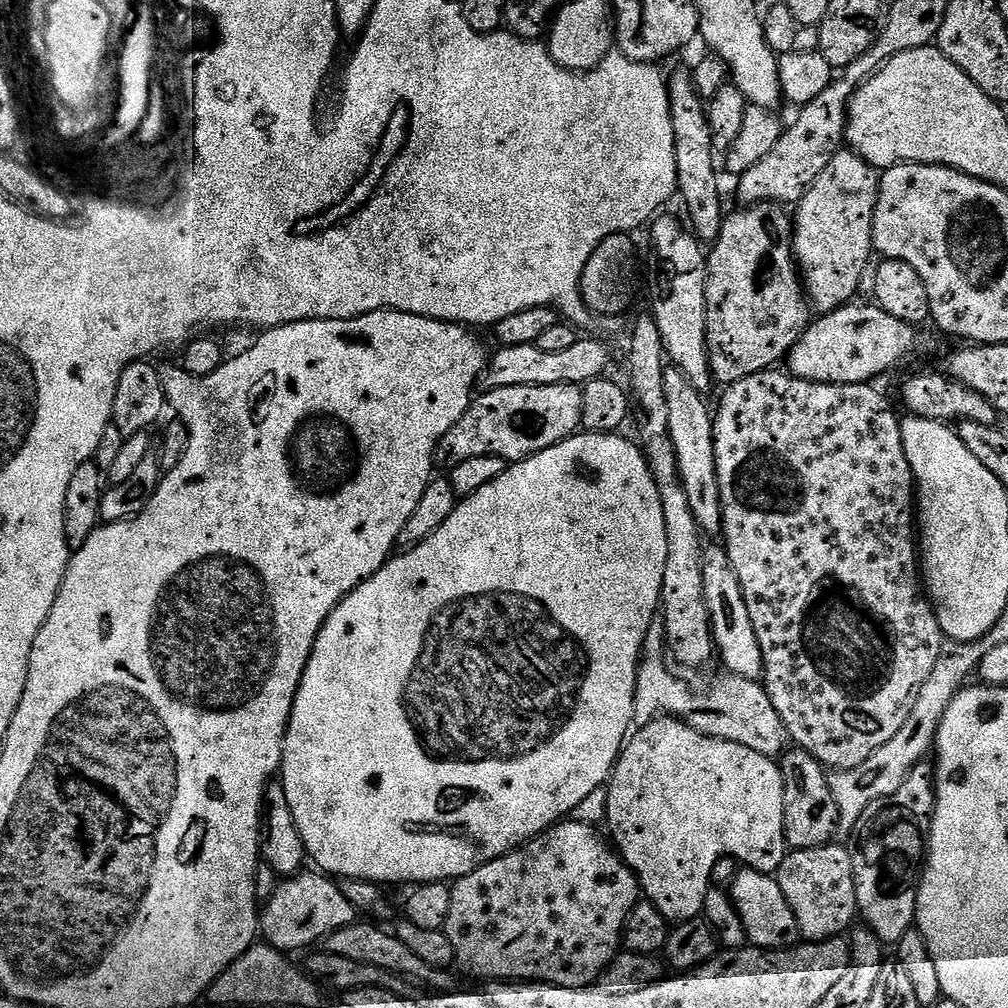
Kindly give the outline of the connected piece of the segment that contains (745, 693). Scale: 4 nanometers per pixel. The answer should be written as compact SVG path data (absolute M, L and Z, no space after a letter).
M654 622L648 627L640 666L636 669L632 722L637 729L642 729L651 720L661 719L662 714L667 714L683 720L702 734L722 738L726 742L738 742L738 746L758 750L758 754L763 756L779 758L784 755L790 744L788 731L786 726L782 726L778 710L774 710L774 702L770 702L763 683L723 674L724 676L714 677L709 688L691 688L668 669L667 663L669 664L666 659L664 625Z

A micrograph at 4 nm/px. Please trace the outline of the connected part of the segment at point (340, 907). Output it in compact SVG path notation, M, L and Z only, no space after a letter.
M301 870L297 872L295 875L281 879L279 883L277 883L276 888L273 890L273 894L271 897L269 897L268 900L263 901L262 904L262 911L259 913L258 916L258 928L259 931L262 933L263 939L267 941L271 947L277 948L279 952L285 953L285 954L293 954L292 952L296 952L299 950L299 948L308 948L311 949L313 946L311 944L316 944L321 941L323 941L325 938L327 938L330 934L334 934L334 930L340 930L342 928L345 928L346 926L350 926L351 924L357 923L358 920L358 910L355 906L353 906L350 902L346 902L346 894L342 894L342 890L340 889L339 883L334 879L327 880L324 876L319 876L316 872L308 872L309 870Z

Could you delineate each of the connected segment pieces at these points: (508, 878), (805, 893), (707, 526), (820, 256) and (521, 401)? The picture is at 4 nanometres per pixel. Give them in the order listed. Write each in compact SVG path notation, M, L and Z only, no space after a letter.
M565 818L558 824L552 825L547 832L533 836L527 844L513 848L505 856L497 860L486 862L478 870L468 876L461 876L451 885L452 897L450 898L450 914L446 914L446 922L442 931L450 938L450 946L454 946L456 964L464 967L472 976L481 976L484 982L543 982L557 984L567 988L587 988L595 985L604 975L605 968L622 948L624 924L634 910L636 901L641 899L640 883L628 865L607 839L599 836L597 829L591 824L583 824L571 818Z
M829 842L821 848L789 851L775 877L782 886L782 894L786 894L786 902L790 902L790 910L794 910L794 918L805 941L830 940L853 927L852 919L857 919L858 909L852 854L847 847L839 848L836 842Z
M665 367L664 385L666 386L666 411L670 414L668 433L674 442L680 481L684 483L686 498L690 498L690 510L694 510L694 518L705 537L719 537L724 523L714 458L713 409L711 407L708 409L708 404L704 401L705 393L699 392L686 378L686 374L682 374L677 368Z
M842 150L830 158L830 166L818 174L814 186L795 205L792 251L802 273L802 287L817 313L833 312L857 299L862 272L874 253L872 223L880 177L857 152Z
M579 384L506 386L485 391L485 396L477 395L464 417L438 442L435 463L450 470L458 466L458 462L482 458L482 454L515 462L577 435L582 418L580 389Z

